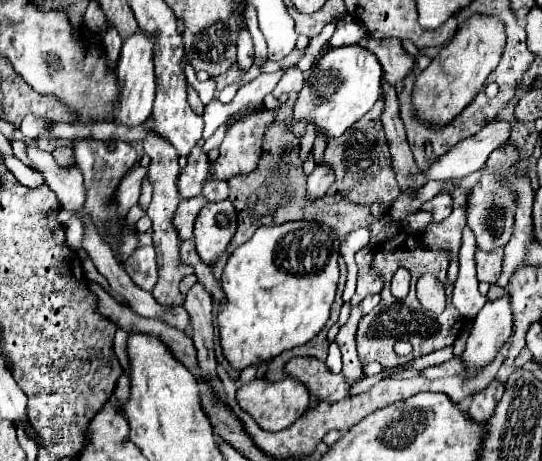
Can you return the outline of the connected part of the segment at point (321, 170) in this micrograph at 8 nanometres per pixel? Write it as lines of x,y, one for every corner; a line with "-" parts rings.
327,161
315,163
315,169
307,177
307,197
323,197
327,189
335,183
335,171

